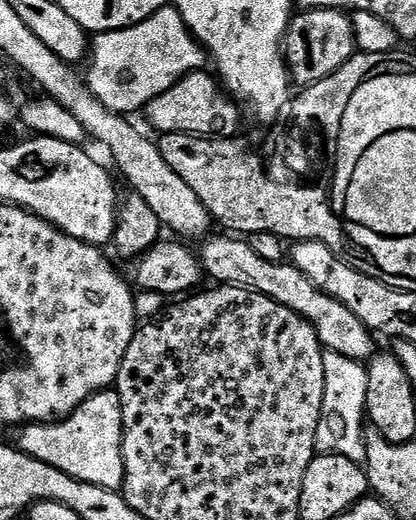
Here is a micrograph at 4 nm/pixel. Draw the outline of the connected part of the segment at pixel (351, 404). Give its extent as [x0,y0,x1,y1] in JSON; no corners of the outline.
[316,350,367,464]

